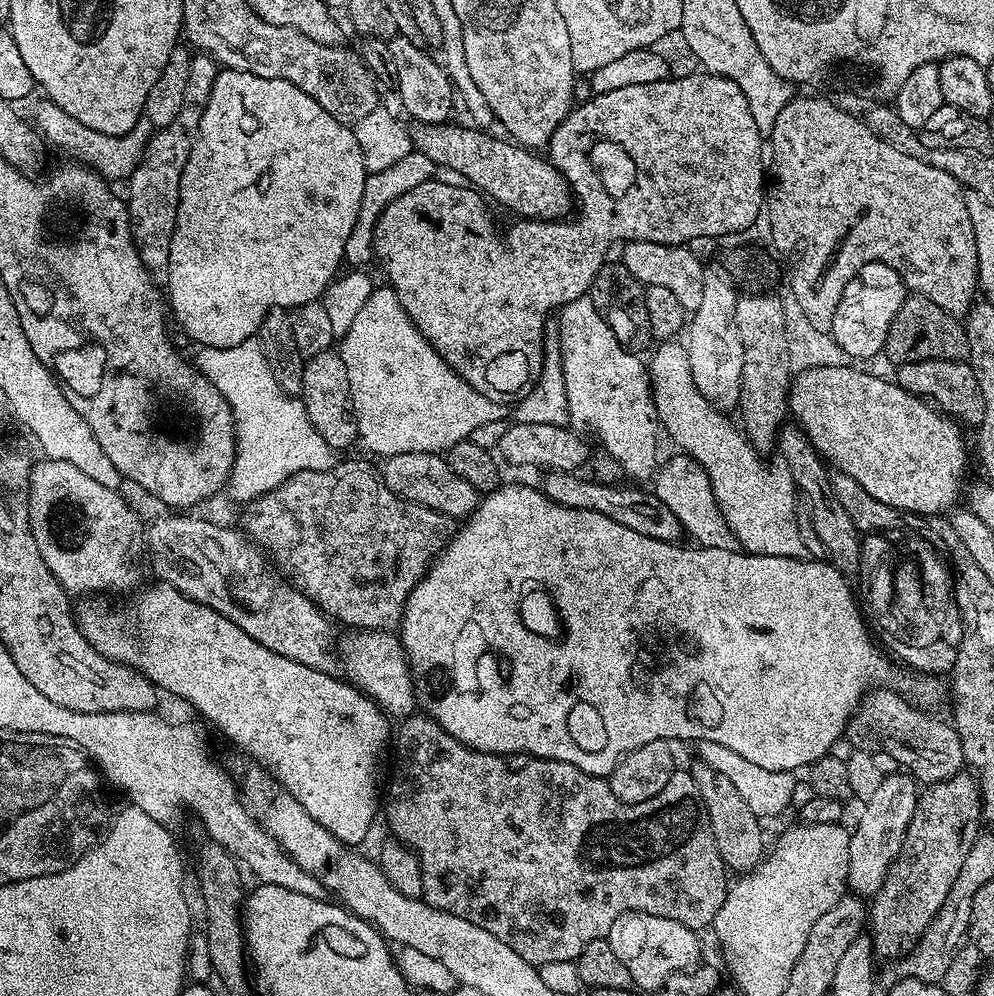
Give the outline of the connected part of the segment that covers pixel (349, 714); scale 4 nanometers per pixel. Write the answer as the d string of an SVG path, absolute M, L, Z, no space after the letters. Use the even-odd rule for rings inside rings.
M156 582L153 585L153 588L142 589L143 587L141 587L135 593L137 596L133 598L128 612L119 612L116 608L95 608L92 604L86 605L82 610L79 609L76 612L76 622L80 625L86 640L106 659L117 660L120 664L128 664L139 670L151 684L156 685L161 693L169 692L170 695L185 700L190 707L197 708L230 743L237 744L252 759L249 761L267 769L320 826L326 827L326 830L342 843L358 846L356 844L364 841L369 834L376 814L378 772L386 746L388 744L389 747L392 738L392 728L388 726L390 722L387 715L377 707L373 700L349 681L343 679L340 681L336 679L339 677L333 673L314 670L313 667L304 666L300 662L294 662L293 659L283 658L282 655L267 650L266 646L262 646L254 638L250 638L250 634L246 634L246 630L242 630L237 624L230 622L230 618L218 614L218 610L212 610L210 606L191 600L186 594L182 594L169 584Z

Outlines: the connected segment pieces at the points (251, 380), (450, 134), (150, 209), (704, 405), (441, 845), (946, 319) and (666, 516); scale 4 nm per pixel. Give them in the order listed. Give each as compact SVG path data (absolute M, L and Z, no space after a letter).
M259 339L246 340L229 348L201 347L194 359L196 371L202 373L222 393L232 408L236 423L236 457L232 463L227 495L247 502L278 487L295 472L326 470L334 463L334 450L314 430L304 409L303 399L287 396L274 382Z
M412 122L407 125L409 138L415 151L426 154L430 162L434 162L437 168L449 167L458 170L468 180L471 187L479 190L489 201L497 200L504 208L509 208L520 218L530 220L554 220L565 215L570 208L570 189L564 177L552 167L551 163L543 155L529 150L511 139L499 140L496 136L488 136L487 131L479 128L462 128L455 123L423 124Z
M196 54L196 57L191 57L184 105L182 110L178 110L178 118L174 118L170 126L155 129L148 137L144 157L126 181L126 207L132 225L132 241L140 252L141 263L156 278L163 277L168 271L170 242L174 238L174 226L178 218L182 170L186 166L186 158L190 158L190 150L196 141L200 119L204 113L204 103L210 98L217 71L218 65L211 56Z
M664 342L650 360L650 379L652 381L652 397L656 403L656 413L660 419L663 431L677 444L679 451L696 459L702 470L709 476L710 486L713 487L714 498L720 504L721 514L728 523L735 543L745 552L752 552L755 556L781 556L803 560L808 556L806 546L802 542L802 534L798 530L798 493L796 483L787 467L775 468L767 464L767 459L750 443L748 437L735 423L728 421L729 417L715 408L709 400L694 386L694 378L690 374L688 353L683 343Z
M427 714L405 716L399 724L400 729L396 728L394 732L396 769L388 784L388 828L392 831L389 833L408 845L418 858L422 870L423 900L438 910L458 914L458 918L467 918L474 922L474 926L482 926L482 930L490 930L494 938L506 942L506 946L510 946L510 950L514 950L514 954L526 962L537 966L567 960L575 962L590 942L607 937L610 926L614 926L614 918L623 912L654 914L658 918L670 918L687 928L701 930L704 927L707 929L718 910L722 910L722 902L730 887L730 872L718 854L718 846L714 846L714 834L704 814L702 794L698 794L696 779L691 771L673 772L662 794L654 794L654 798L645 804L623 804L614 798L605 777L586 774L578 770L578 766L570 766L570 762L532 758L528 766L512 772L501 757L460 744L458 738L446 734L446 730L442 730L442 726L438 726L438 722Z
M908 294L902 302L902 310L898 310L898 314L894 314L894 322L890 322L883 355L888 356L892 366L927 360L967 361L968 331L957 317L942 310L942 306L930 302L930 298L919 294Z
M551 470L543 473L544 484L542 491L554 502L567 508L581 508L594 510L598 514L606 514L606 518L614 518L614 522L622 522L622 526L630 526L630 530L638 530L638 534L646 534L646 538L658 538L667 544L674 544L685 539L686 533L673 511L660 502L652 490L643 492L643 487L628 486L632 488L619 488L616 482L601 482L595 478L579 480L572 472L554 472Z

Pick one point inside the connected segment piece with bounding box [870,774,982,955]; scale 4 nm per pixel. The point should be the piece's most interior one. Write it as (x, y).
(946, 823)

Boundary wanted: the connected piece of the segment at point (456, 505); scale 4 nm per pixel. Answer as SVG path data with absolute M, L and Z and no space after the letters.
M411 452L389 456L383 464L384 485L390 491L404 500L421 504L430 510L438 510L453 518L467 518L482 499L481 493L476 492L474 486L470 486L470 482L458 478L458 474L450 470L447 459L435 452Z

